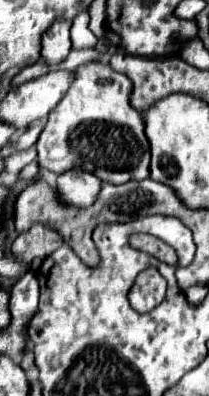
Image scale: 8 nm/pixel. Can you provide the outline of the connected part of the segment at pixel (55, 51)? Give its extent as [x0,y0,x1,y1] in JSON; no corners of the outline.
[41,19,71,65]

